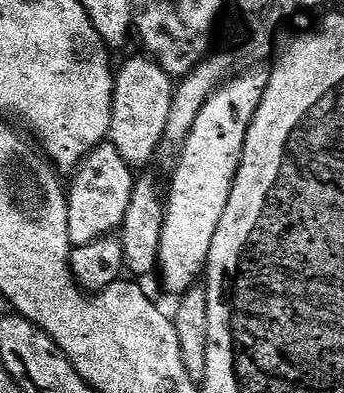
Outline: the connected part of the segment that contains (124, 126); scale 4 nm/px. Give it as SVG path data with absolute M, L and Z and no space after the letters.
M148 56L133 57L115 73L113 83L113 114L108 140L123 155L134 171L141 171L153 156L158 156L161 141L165 138L167 115L171 115L174 78L168 77L157 62Z

